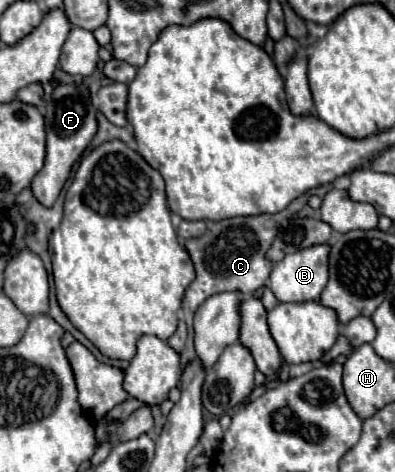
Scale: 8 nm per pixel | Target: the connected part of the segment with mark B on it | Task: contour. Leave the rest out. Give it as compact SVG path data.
M318 244L314 248L304 248L302 252L292 252L284 256L284 260L272 264L272 274L268 280L268 288L280 302L308 302L318 300L320 292L328 282L328 244Z

